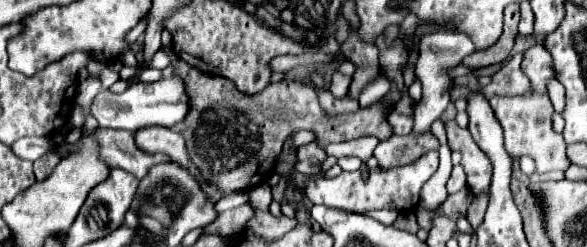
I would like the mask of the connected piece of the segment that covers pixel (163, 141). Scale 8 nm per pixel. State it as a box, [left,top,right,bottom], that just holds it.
[134,126,202,180]

